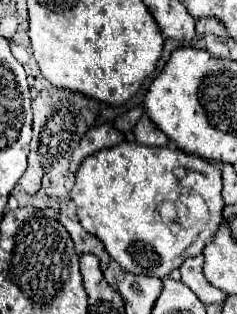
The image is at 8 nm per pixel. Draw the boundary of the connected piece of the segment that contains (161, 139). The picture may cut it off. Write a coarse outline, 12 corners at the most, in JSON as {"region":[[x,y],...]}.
{"region":[[144,114],[136,128],[136,142],[168,146],[168,136]]}

